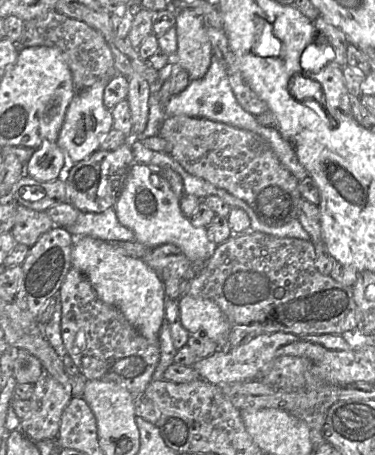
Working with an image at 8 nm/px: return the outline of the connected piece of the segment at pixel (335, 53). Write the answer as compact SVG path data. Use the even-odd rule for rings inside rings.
M322 16L316 18L313 22L315 29L314 48L320 49L322 53L316 53L316 67L323 66L328 62L336 63L340 67L348 66L346 64L346 51L349 41L345 34L337 27L328 23Z

